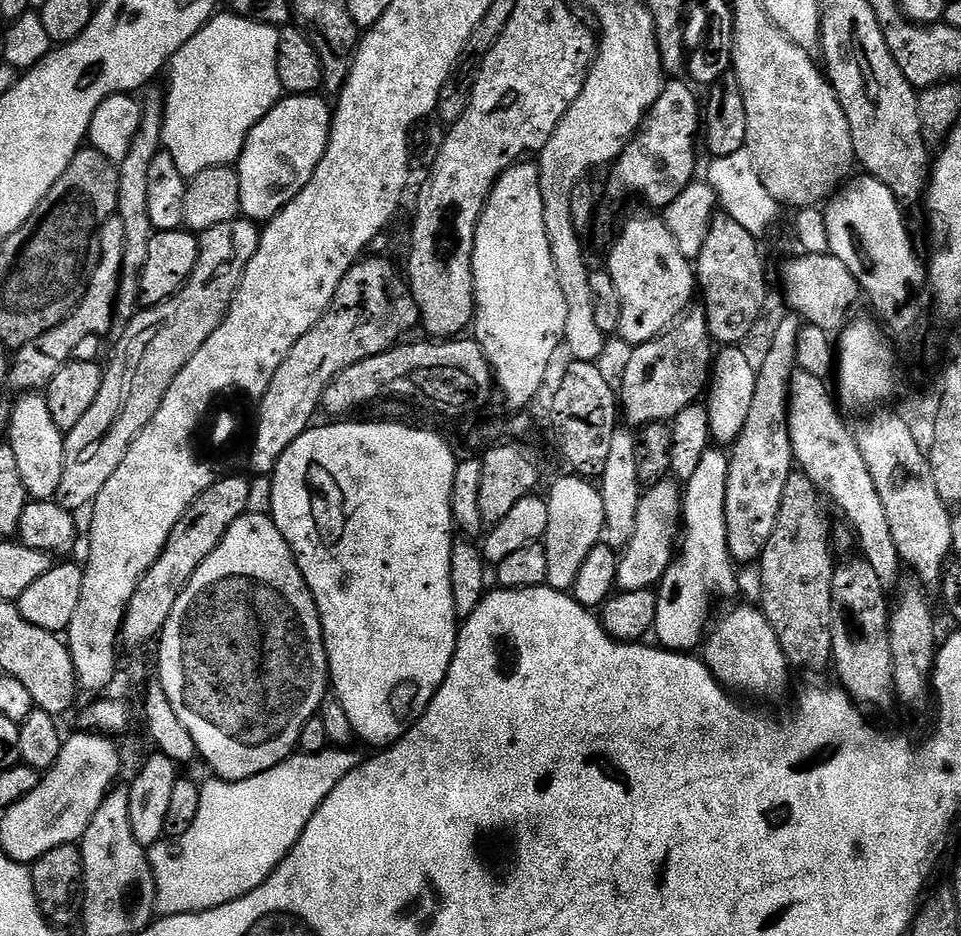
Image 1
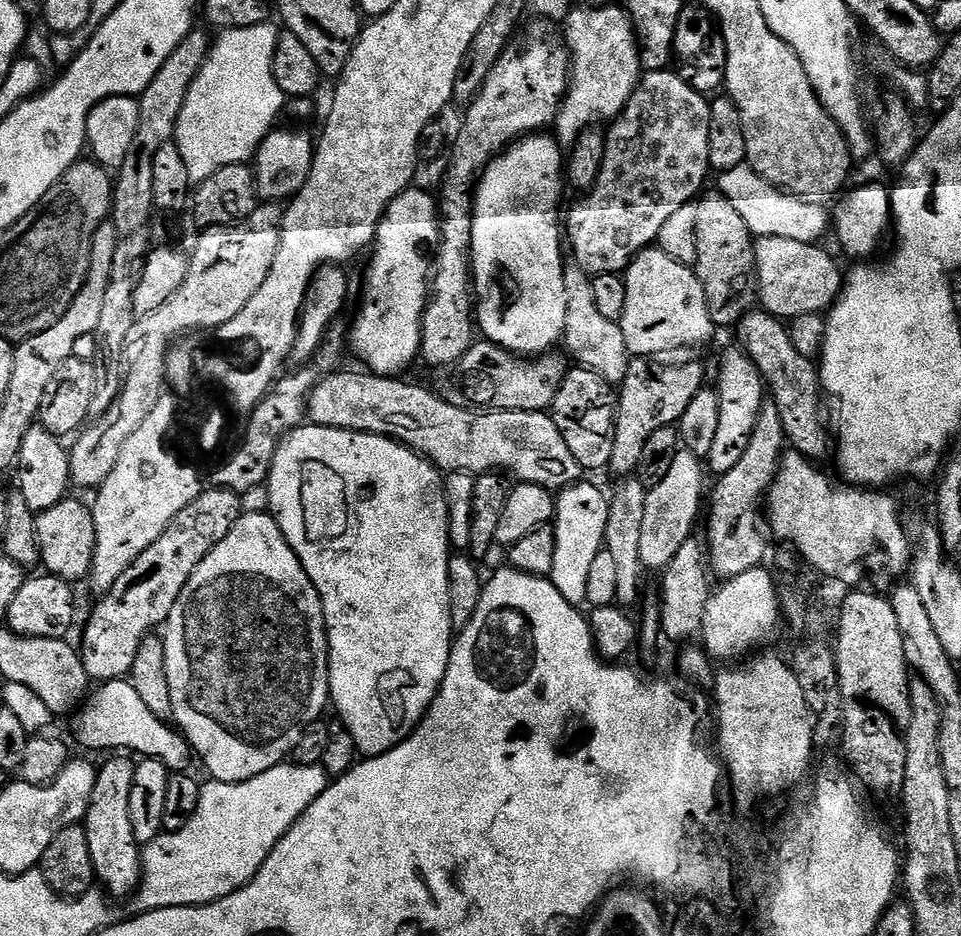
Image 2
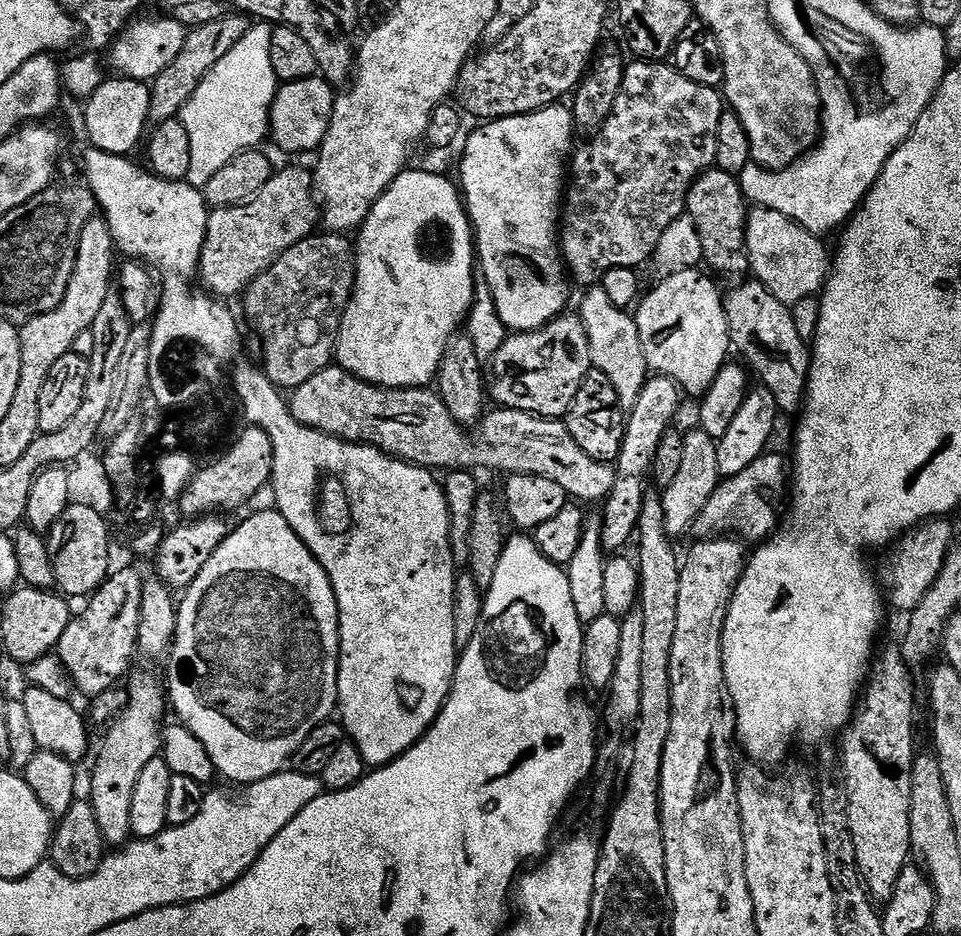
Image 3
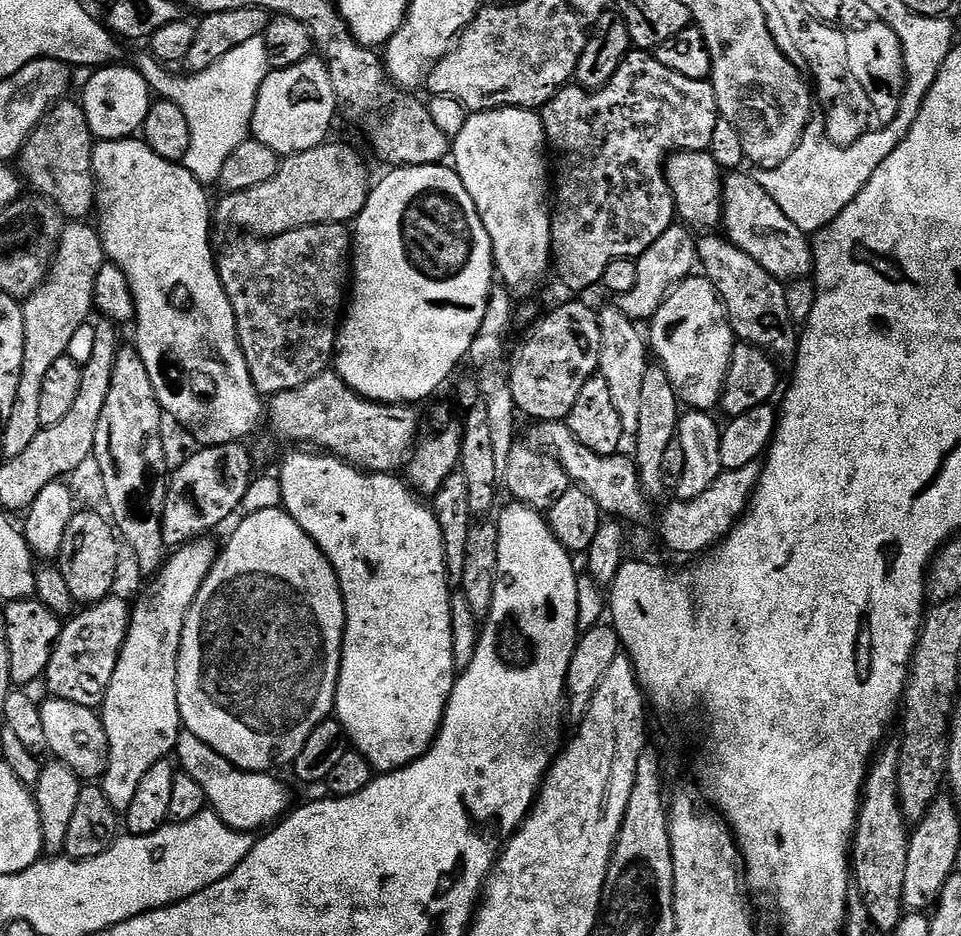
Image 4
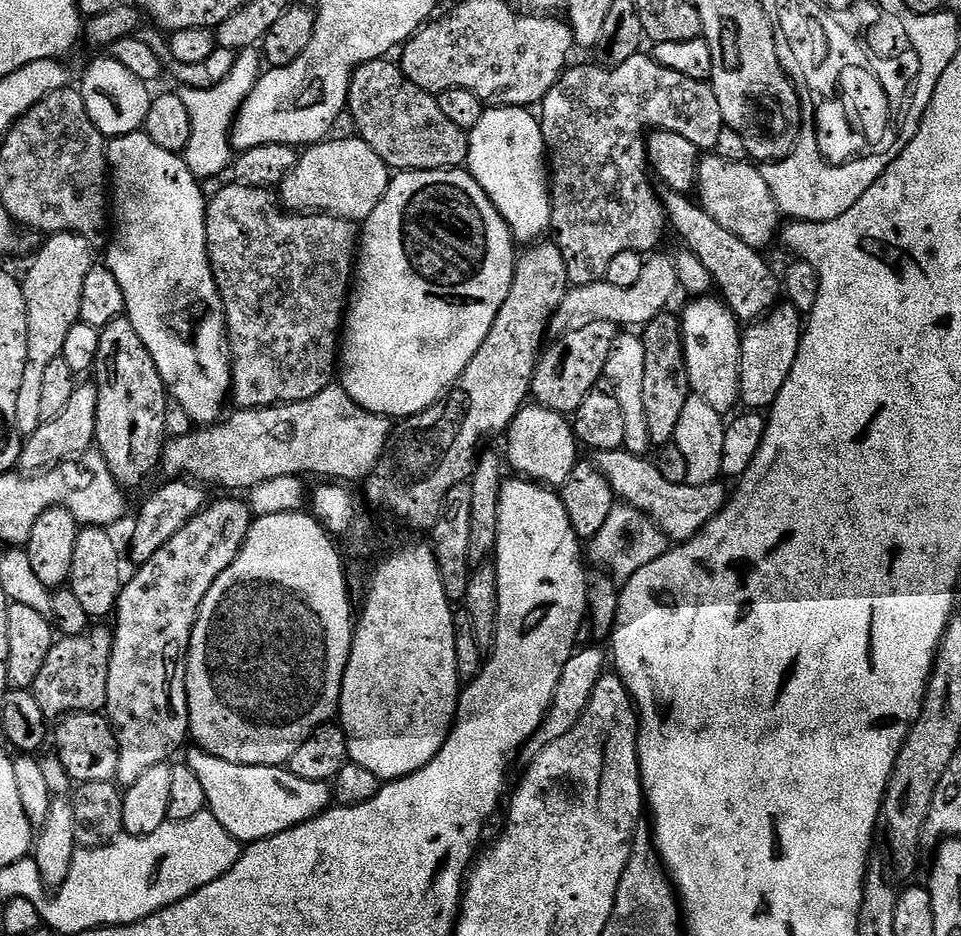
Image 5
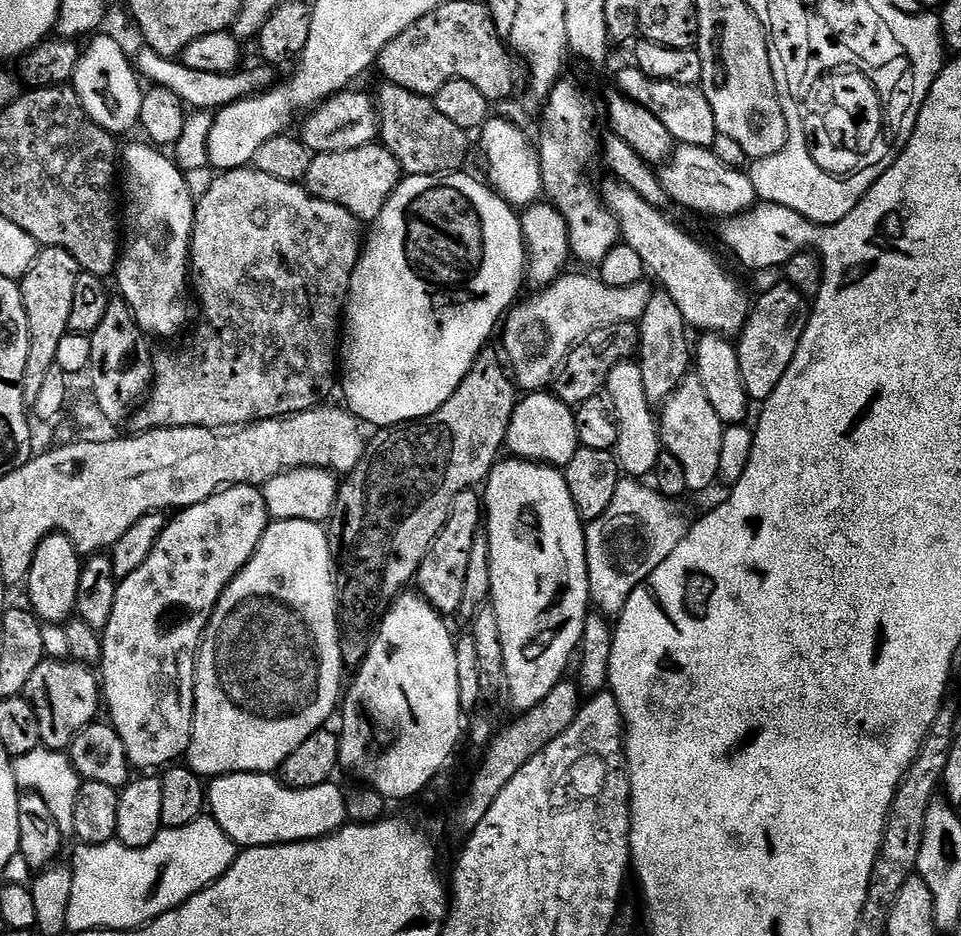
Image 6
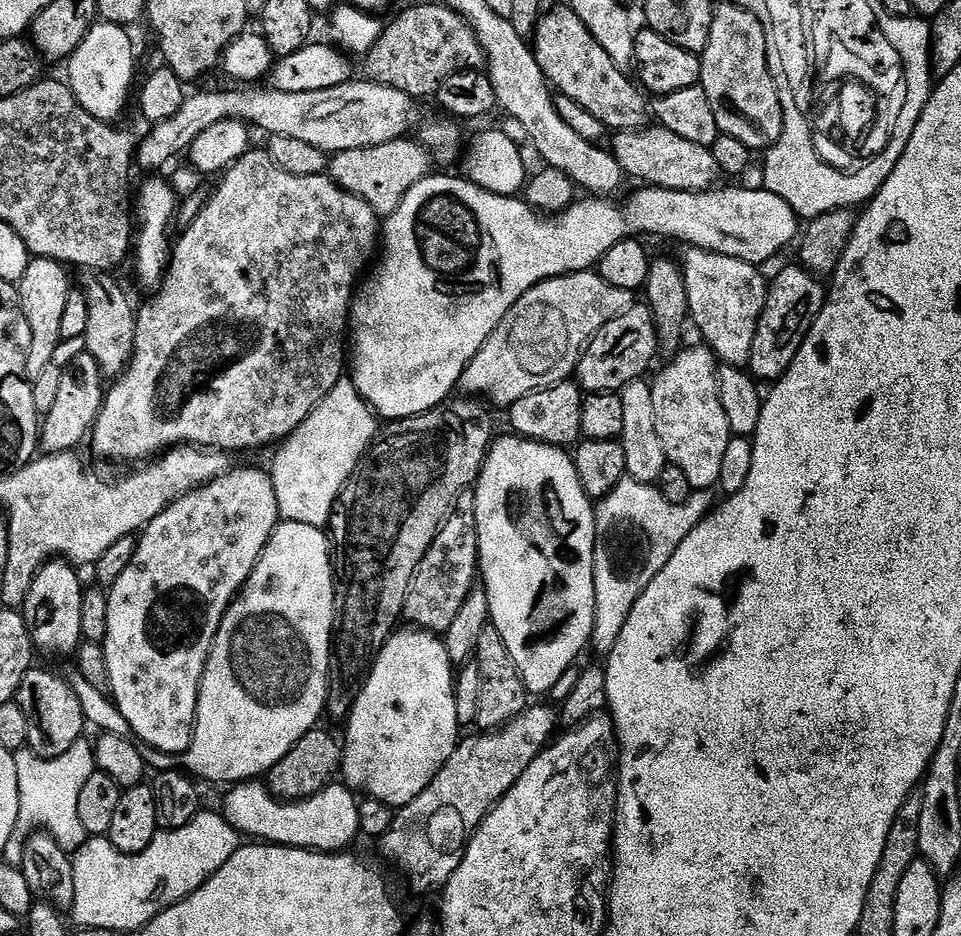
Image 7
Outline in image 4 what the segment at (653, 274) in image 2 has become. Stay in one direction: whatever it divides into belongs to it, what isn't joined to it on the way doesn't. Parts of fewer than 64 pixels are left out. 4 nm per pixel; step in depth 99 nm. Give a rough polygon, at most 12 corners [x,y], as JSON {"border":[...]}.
{"border":[[703,274],[652,316],[650,352],[685,409],[711,413],[730,370],[728,312]]}

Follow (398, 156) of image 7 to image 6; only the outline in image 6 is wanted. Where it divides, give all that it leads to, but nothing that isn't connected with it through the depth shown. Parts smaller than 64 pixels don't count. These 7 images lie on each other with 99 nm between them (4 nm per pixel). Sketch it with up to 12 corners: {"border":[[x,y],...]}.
{"border":[[379,142],[313,155],[306,187],[362,222],[402,179]]}

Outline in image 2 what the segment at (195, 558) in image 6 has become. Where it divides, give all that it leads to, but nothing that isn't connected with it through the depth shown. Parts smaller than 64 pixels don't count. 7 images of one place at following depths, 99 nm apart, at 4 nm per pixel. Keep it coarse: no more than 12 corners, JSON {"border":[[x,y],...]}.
{"border":[[101,767],[82,821],[99,887],[140,886],[131,775]]}

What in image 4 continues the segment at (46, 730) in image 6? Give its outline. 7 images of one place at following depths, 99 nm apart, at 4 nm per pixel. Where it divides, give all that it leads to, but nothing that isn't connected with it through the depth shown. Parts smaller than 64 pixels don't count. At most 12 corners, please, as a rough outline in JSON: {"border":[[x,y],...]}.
{"border":[[119,594],[61,627],[42,680],[99,709],[132,608]]}

